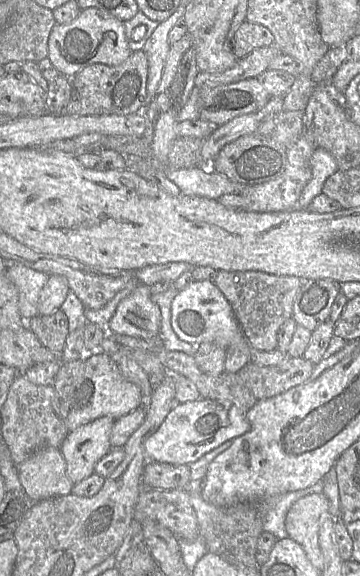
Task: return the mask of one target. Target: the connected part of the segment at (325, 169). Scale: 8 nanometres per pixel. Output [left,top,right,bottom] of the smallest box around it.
[299,148,339,209]

